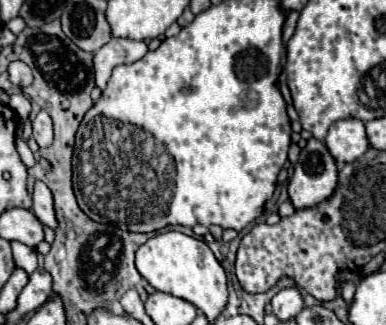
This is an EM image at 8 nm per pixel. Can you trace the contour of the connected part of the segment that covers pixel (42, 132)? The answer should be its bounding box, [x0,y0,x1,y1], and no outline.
[32,111,52,147]

